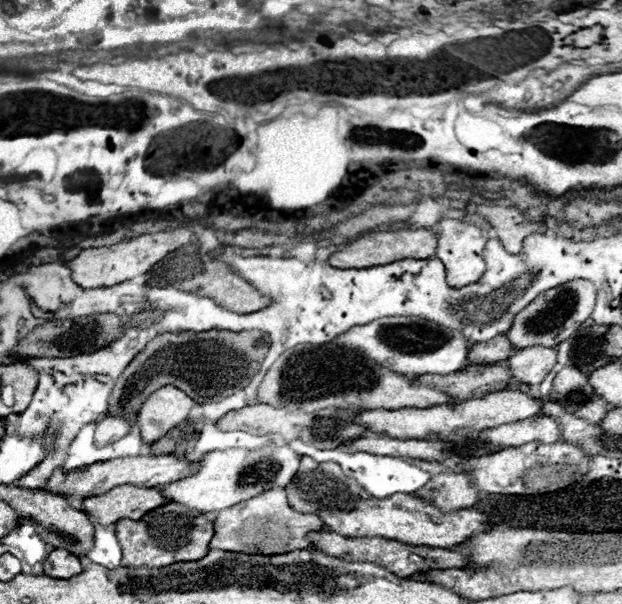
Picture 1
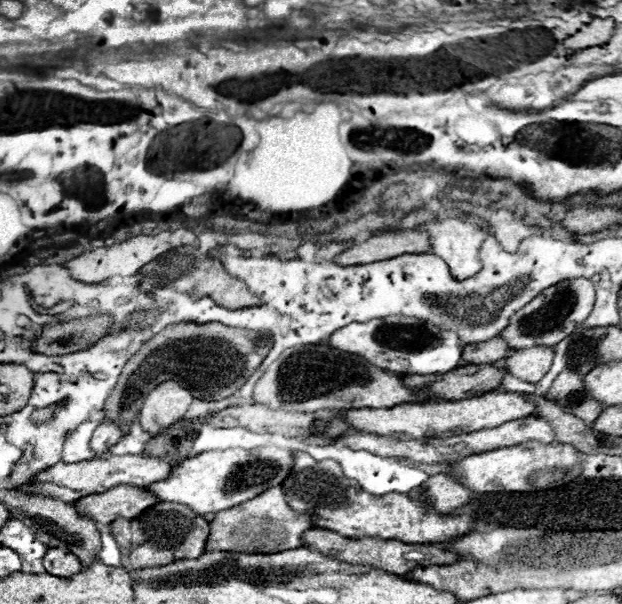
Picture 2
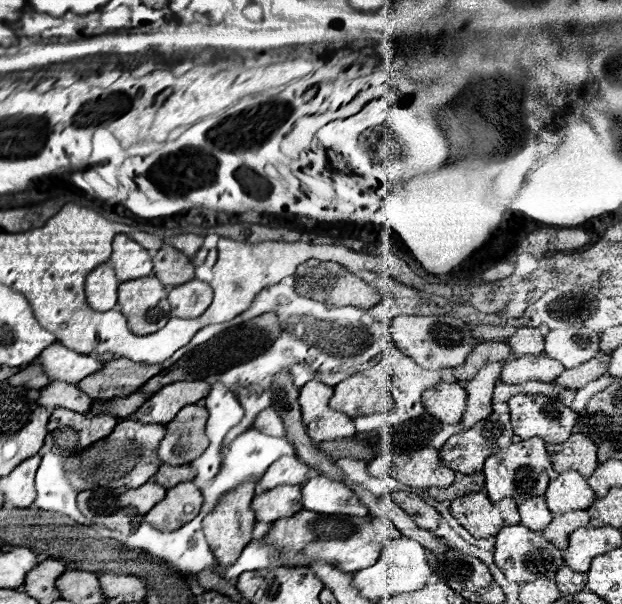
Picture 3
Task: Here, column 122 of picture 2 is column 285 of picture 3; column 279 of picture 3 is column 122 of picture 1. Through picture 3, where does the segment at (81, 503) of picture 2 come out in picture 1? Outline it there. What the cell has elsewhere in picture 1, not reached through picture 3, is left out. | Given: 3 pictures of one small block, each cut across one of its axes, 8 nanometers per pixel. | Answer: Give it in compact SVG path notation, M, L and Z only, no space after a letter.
M118 486L118 490L110 490L110 494L86 498L84 508L100 524L114 524L122 518L138 520L150 510L156 510L168 502L172 500L162 496L162 492L156 488L146 490L138 486Z

